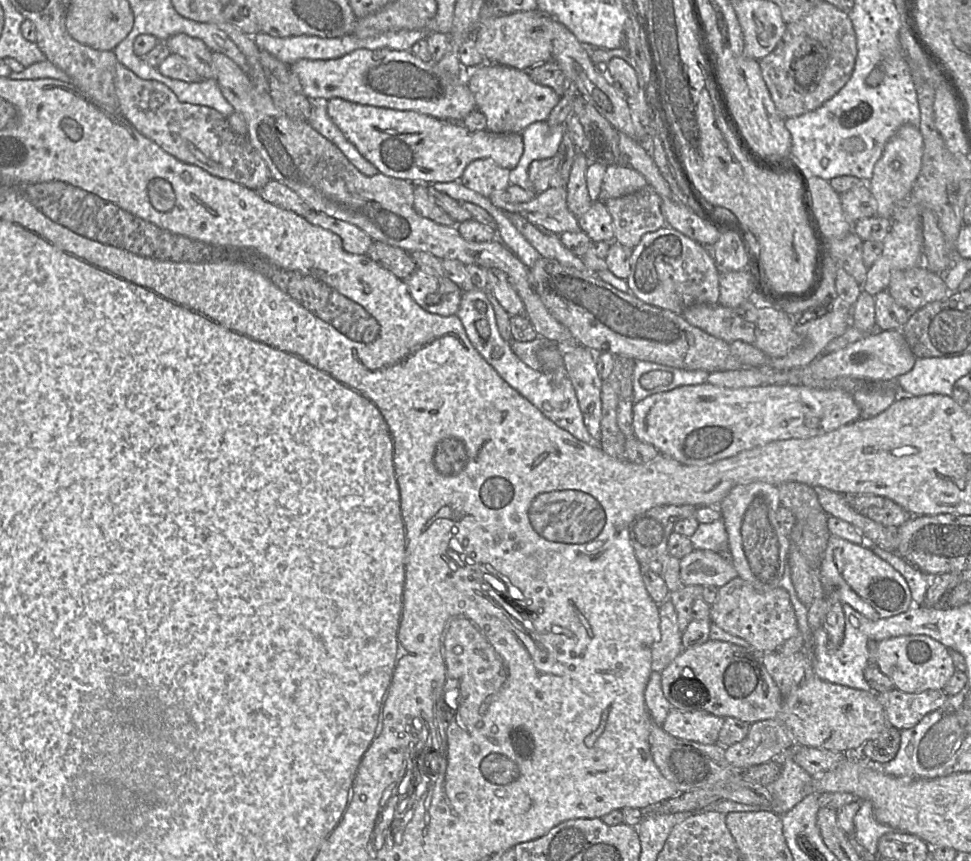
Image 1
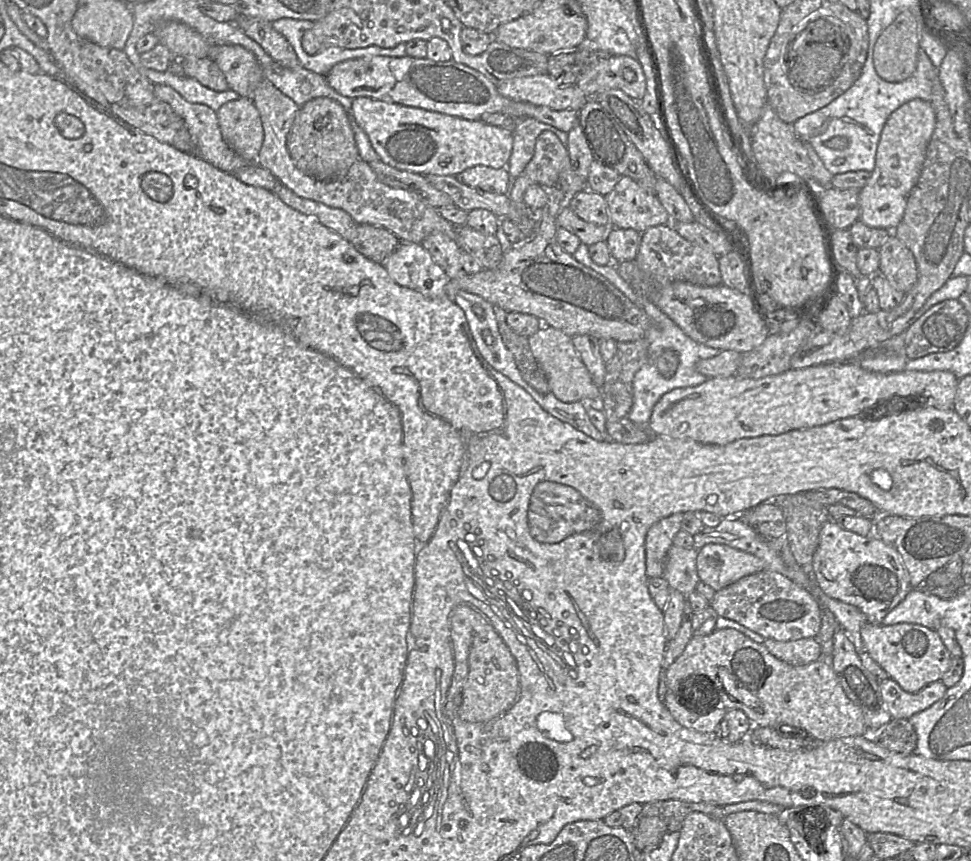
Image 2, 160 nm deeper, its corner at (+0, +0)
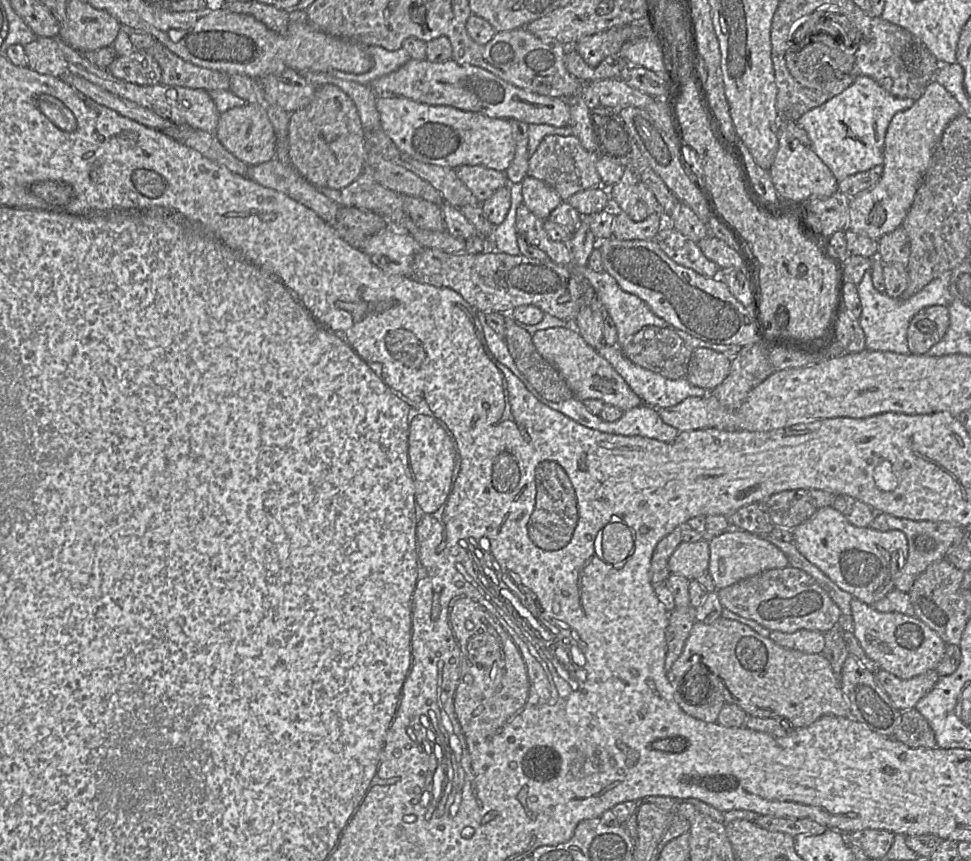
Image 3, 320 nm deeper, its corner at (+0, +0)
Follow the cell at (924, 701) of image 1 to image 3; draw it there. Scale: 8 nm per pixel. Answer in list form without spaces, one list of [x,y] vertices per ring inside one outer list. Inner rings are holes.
[[[879,670],[875,676],[879,686],[900,711],[915,708],[918,701],[932,690],[940,678],[936,670],[907,680],[883,670]]]

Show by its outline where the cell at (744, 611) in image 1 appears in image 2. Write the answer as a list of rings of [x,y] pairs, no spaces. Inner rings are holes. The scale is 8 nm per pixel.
[[[770,570],[751,574],[716,591],[709,605],[719,617],[733,620],[765,639],[786,642],[817,638],[821,627],[820,605],[812,594]]]

